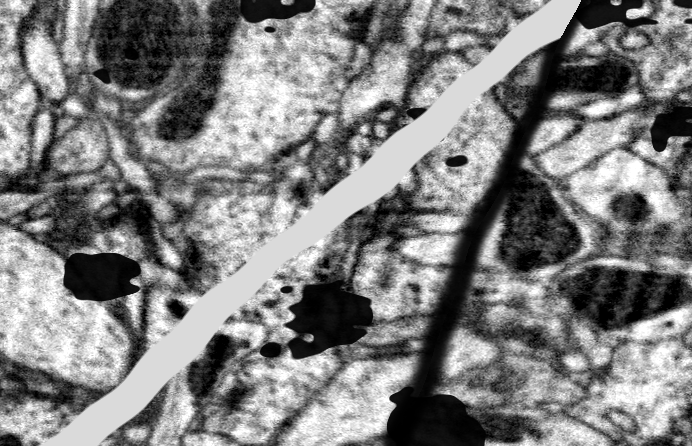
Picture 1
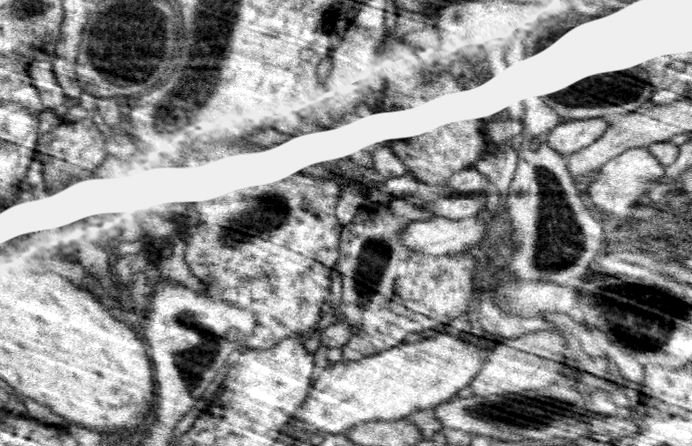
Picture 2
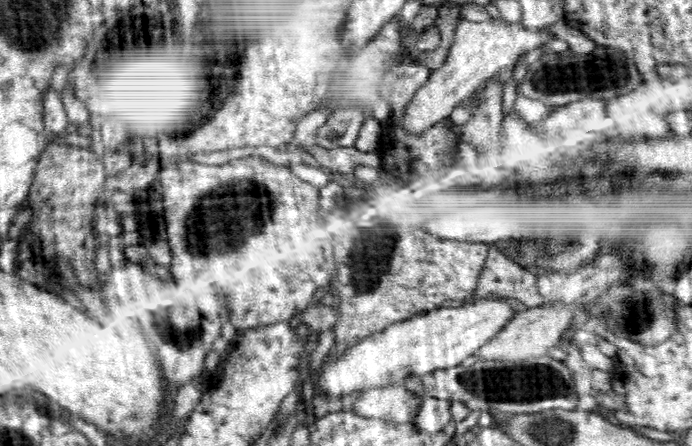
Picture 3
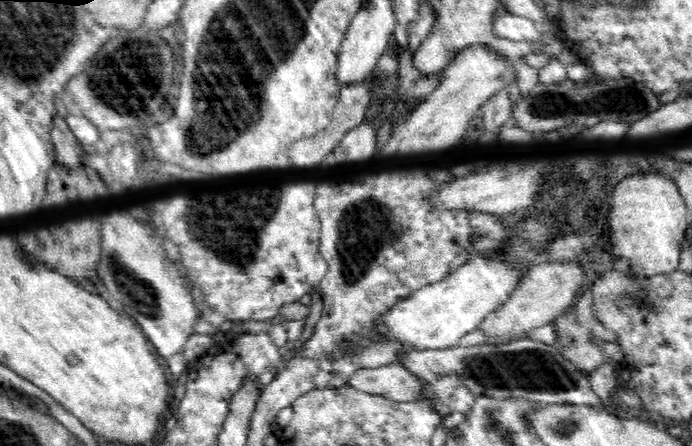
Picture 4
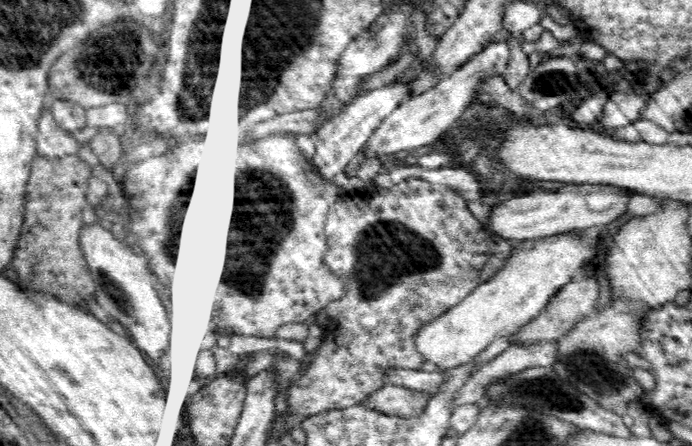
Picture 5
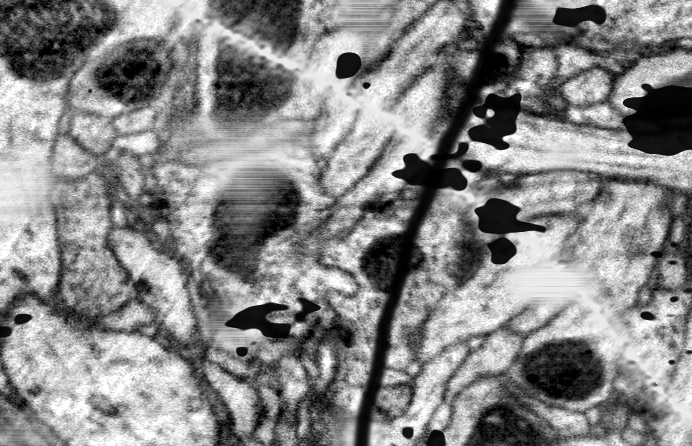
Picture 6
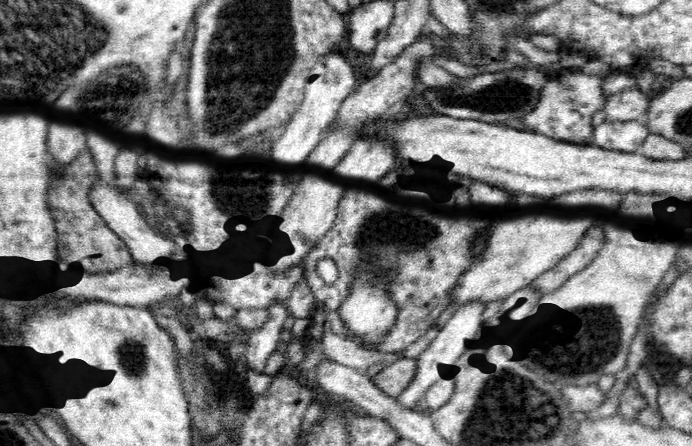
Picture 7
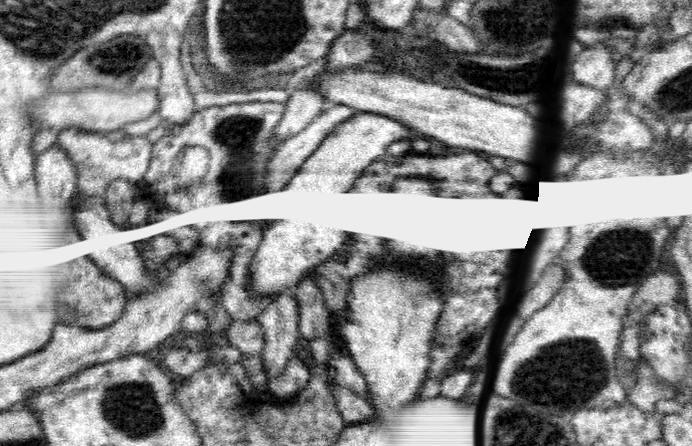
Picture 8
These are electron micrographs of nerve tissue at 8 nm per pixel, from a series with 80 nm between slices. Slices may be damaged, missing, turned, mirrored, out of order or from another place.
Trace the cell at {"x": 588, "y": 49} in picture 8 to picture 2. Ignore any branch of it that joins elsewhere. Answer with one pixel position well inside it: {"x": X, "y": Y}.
{"x": 571, "y": 136}

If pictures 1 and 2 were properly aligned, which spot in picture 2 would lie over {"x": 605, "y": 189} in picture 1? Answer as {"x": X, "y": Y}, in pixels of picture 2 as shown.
{"x": 616, "y": 194}

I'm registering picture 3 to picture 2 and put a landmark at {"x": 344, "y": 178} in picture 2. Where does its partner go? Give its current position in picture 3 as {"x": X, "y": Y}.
{"x": 322, "y": 180}

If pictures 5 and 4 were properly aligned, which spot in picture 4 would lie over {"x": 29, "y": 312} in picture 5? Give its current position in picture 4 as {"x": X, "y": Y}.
{"x": 34, "y": 300}

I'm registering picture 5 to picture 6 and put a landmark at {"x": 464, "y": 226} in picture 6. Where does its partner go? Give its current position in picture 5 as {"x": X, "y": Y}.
{"x": 479, "y": 221}

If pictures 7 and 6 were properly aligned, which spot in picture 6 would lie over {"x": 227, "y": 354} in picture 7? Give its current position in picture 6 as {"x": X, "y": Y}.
{"x": 257, "y": 365}

